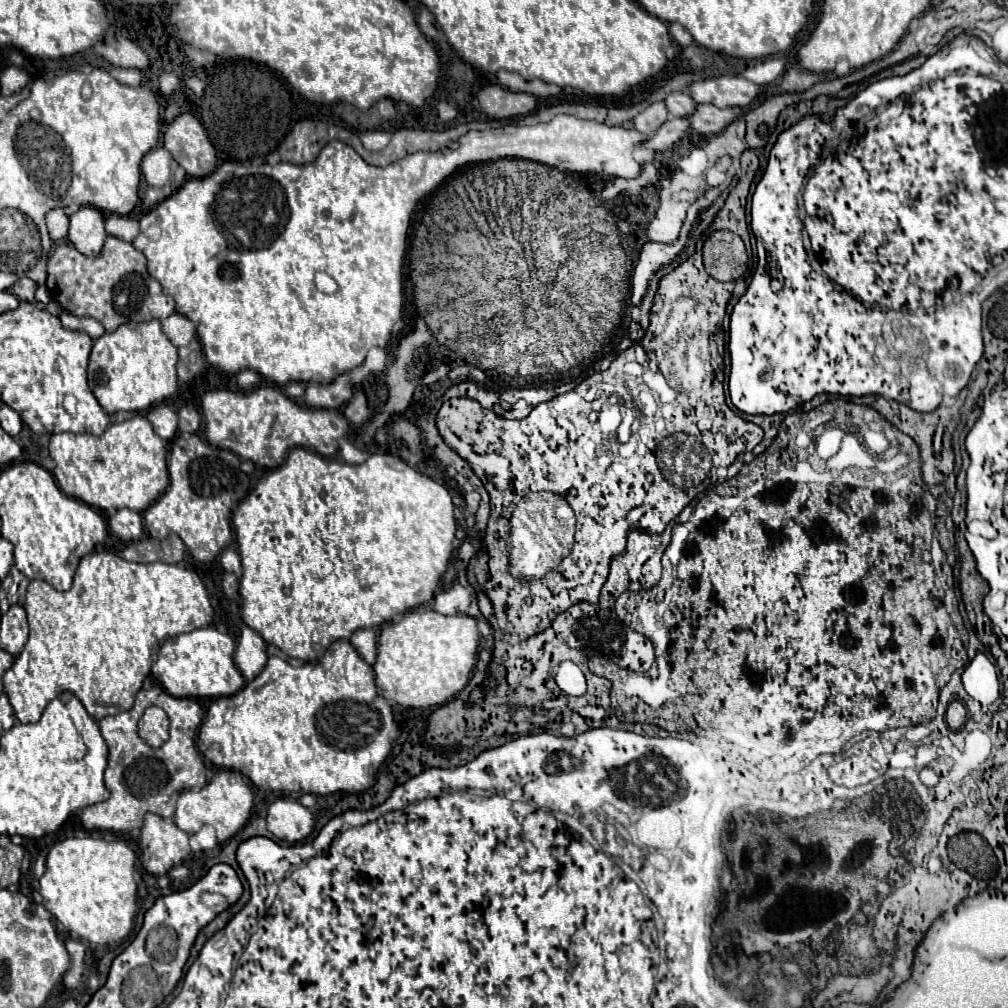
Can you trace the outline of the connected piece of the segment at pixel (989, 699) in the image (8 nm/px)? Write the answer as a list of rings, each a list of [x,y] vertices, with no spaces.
[[[977,652],[975,658],[969,660],[969,664],[965,666],[963,686],[971,698],[987,706],[999,698],[997,668],[983,652]]]

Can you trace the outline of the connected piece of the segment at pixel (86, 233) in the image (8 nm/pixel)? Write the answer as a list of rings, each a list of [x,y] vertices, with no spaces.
[[[81,206],[77,212],[71,214],[67,236],[79,252],[83,252],[85,256],[97,256],[107,238],[103,214],[93,206]]]

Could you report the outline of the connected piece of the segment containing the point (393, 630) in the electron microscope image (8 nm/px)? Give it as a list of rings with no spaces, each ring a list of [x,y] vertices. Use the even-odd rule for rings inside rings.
[[[429,608],[411,610],[399,622],[387,622],[381,628],[377,662],[373,666],[377,694],[405,708],[443,704],[467,686],[477,662],[477,644],[479,630],[475,618],[467,614],[443,616]]]

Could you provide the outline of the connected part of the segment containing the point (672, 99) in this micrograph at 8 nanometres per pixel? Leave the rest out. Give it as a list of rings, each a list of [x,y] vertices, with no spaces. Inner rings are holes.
[[[671,92],[663,100],[663,104],[671,116],[685,116],[687,112],[691,112],[695,108],[695,102],[685,92]]]

